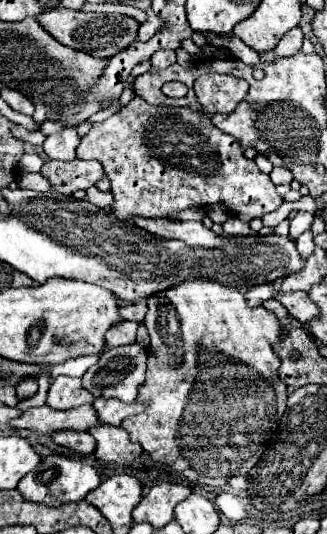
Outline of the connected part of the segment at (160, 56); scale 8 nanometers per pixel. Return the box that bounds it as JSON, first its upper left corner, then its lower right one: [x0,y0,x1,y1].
[151,51,175,69]

